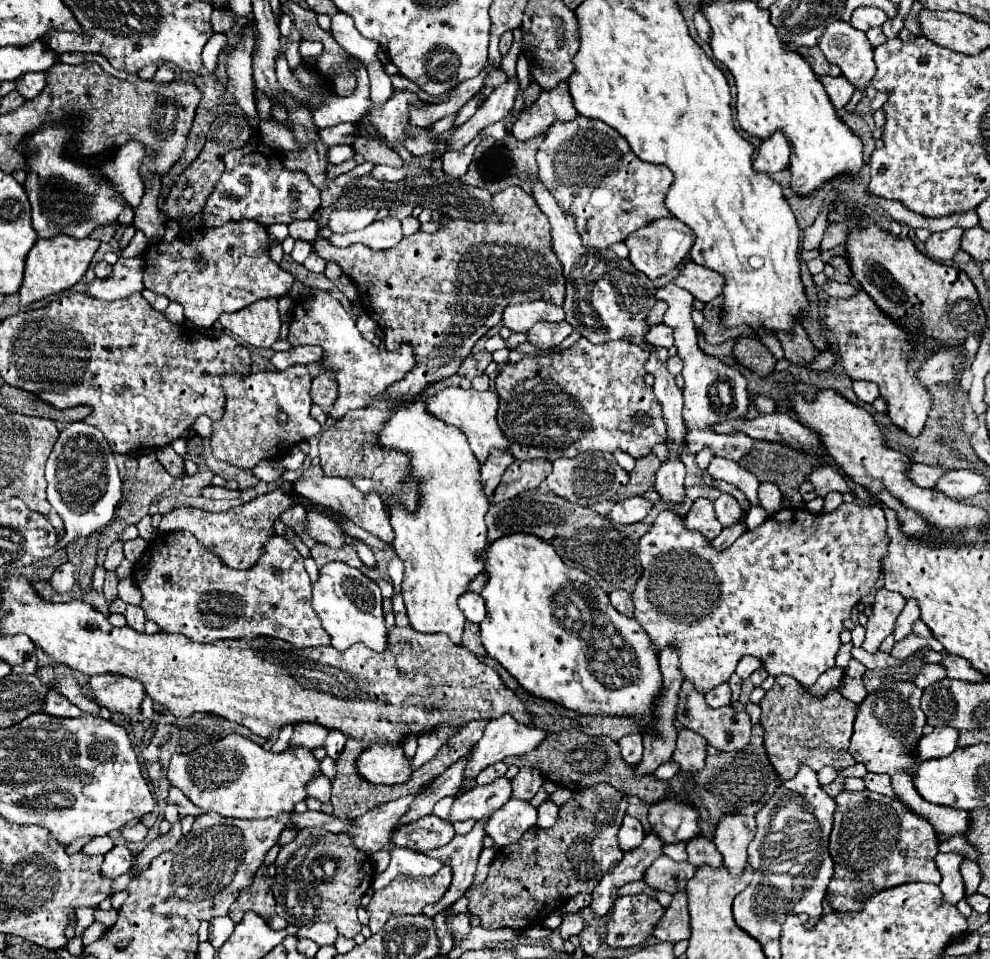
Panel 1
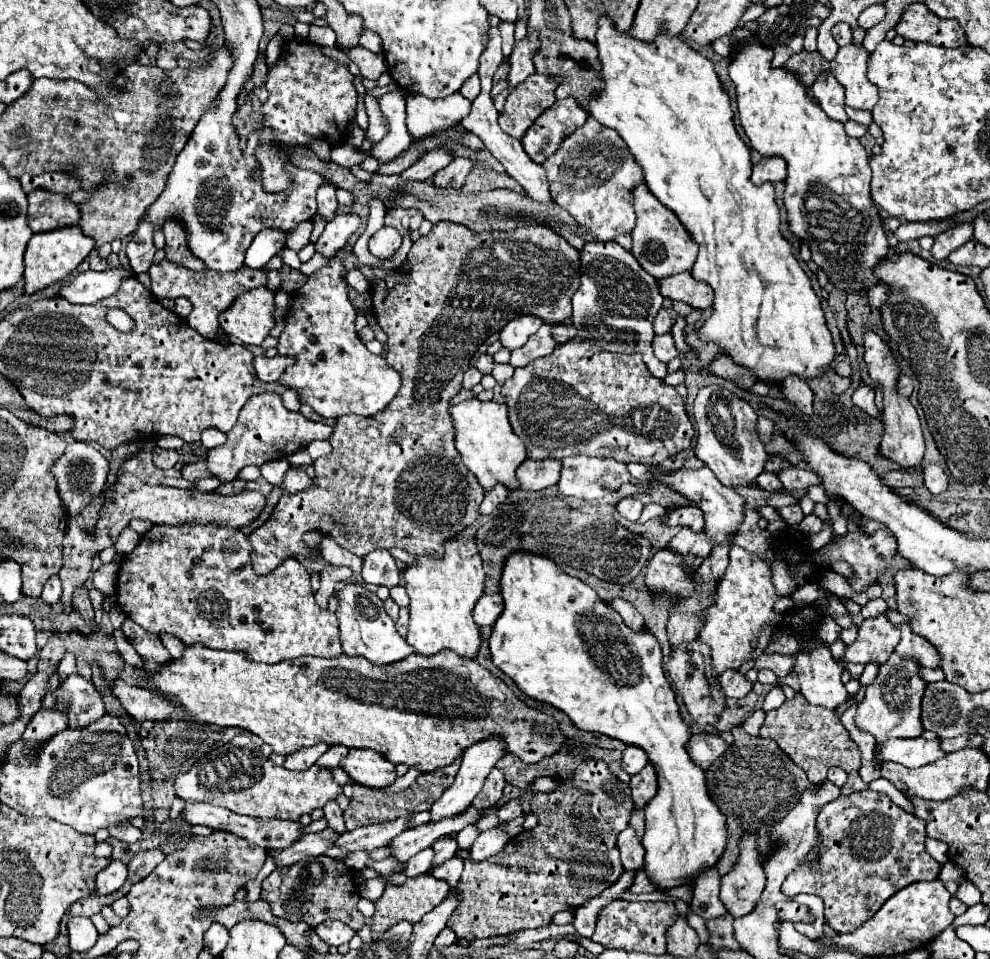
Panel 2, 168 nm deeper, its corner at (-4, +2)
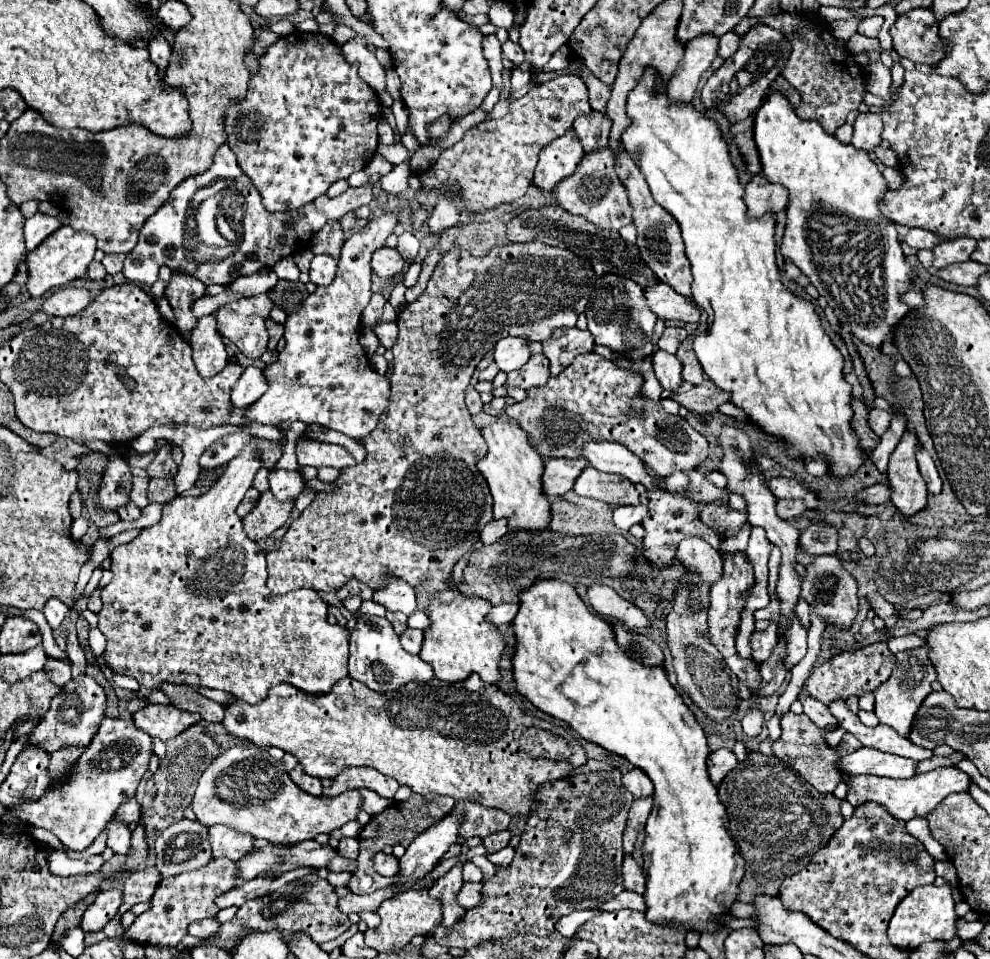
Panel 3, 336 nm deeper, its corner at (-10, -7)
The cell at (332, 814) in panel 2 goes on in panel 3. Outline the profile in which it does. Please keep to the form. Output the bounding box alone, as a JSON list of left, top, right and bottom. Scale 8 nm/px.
[338,838,358,858]

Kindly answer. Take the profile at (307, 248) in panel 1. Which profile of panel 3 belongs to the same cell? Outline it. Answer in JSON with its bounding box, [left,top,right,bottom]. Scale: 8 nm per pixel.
[272,256,300,280]

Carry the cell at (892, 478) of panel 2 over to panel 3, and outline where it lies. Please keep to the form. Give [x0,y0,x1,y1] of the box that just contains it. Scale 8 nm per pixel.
[858,484,892,504]

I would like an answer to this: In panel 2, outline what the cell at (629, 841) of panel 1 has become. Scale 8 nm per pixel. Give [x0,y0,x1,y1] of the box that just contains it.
[618,827,644,871]

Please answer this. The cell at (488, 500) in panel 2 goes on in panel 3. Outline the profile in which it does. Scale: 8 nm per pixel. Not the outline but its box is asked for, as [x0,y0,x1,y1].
[480,518,508,544]

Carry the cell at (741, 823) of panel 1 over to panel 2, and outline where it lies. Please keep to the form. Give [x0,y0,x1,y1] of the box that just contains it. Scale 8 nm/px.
[720,833,766,917]

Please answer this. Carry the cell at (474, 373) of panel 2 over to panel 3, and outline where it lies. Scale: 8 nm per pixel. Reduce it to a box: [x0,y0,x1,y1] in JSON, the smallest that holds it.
[466,386,482,414]

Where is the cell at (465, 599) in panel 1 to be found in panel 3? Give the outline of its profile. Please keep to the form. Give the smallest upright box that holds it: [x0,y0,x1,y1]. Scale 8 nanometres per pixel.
[488,604,518,628]

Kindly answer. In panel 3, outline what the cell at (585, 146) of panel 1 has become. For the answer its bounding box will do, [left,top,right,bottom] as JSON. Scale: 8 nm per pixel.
[552,146,632,232]

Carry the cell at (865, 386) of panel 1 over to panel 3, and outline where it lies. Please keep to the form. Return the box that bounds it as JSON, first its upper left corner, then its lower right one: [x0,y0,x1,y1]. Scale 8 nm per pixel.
[868,408,892,436]

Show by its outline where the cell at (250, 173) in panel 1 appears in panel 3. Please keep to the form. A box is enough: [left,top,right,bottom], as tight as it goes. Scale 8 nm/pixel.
[122,142,372,286]

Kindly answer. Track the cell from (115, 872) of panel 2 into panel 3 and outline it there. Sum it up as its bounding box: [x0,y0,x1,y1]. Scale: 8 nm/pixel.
[80,890,124,932]

